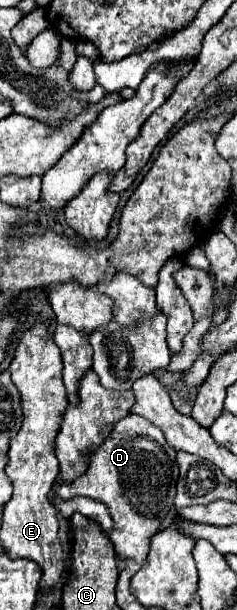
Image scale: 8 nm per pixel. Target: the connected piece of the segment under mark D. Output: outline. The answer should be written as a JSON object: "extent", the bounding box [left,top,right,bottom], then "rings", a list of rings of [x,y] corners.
{"extent":[57,414,175,566],"rings":[[[131,414],[117,422],[109,438],[89,454],[89,470],[77,482],[61,482],[57,494],[63,500],[87,496],[103,502],[109,510],[109,516],[113,518],[113,532],[109,532],[109,538],[115,546],[117,558],[135,560],[139,566],[143,566],[151,538],[161,530],[163,520],[173,510],[175,482],[175,450],[167,444],[159,428],[149,424],[145,418]]]}

